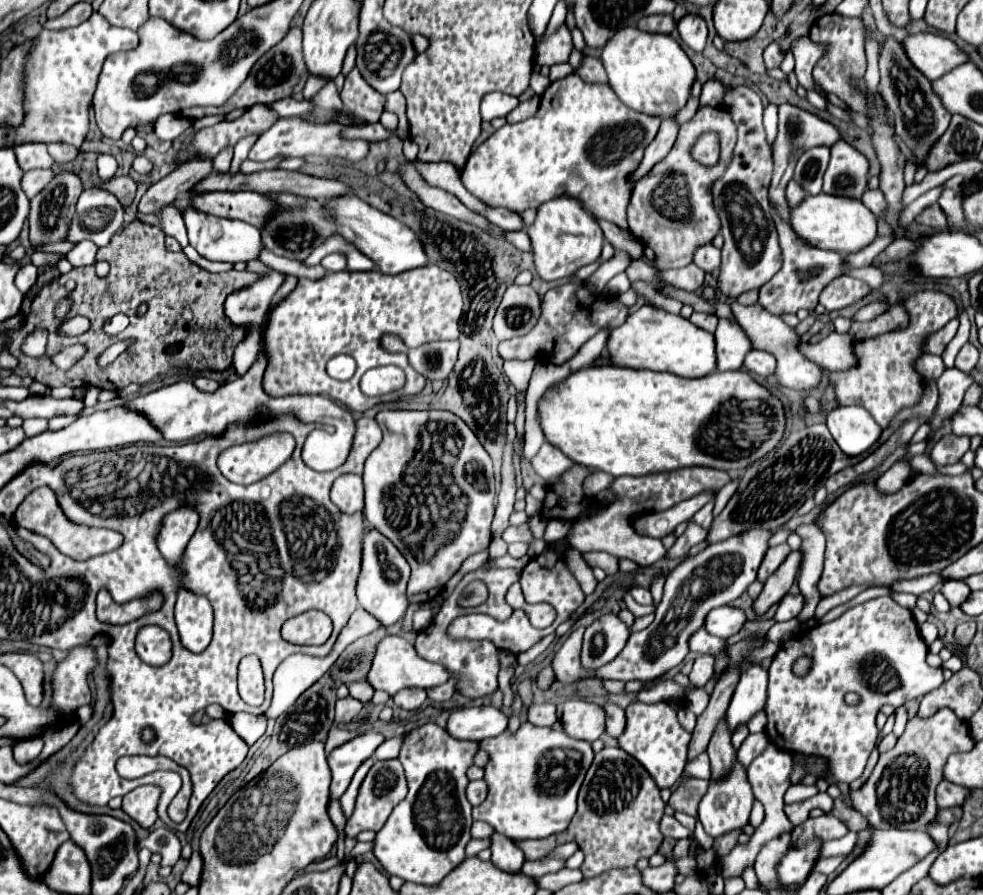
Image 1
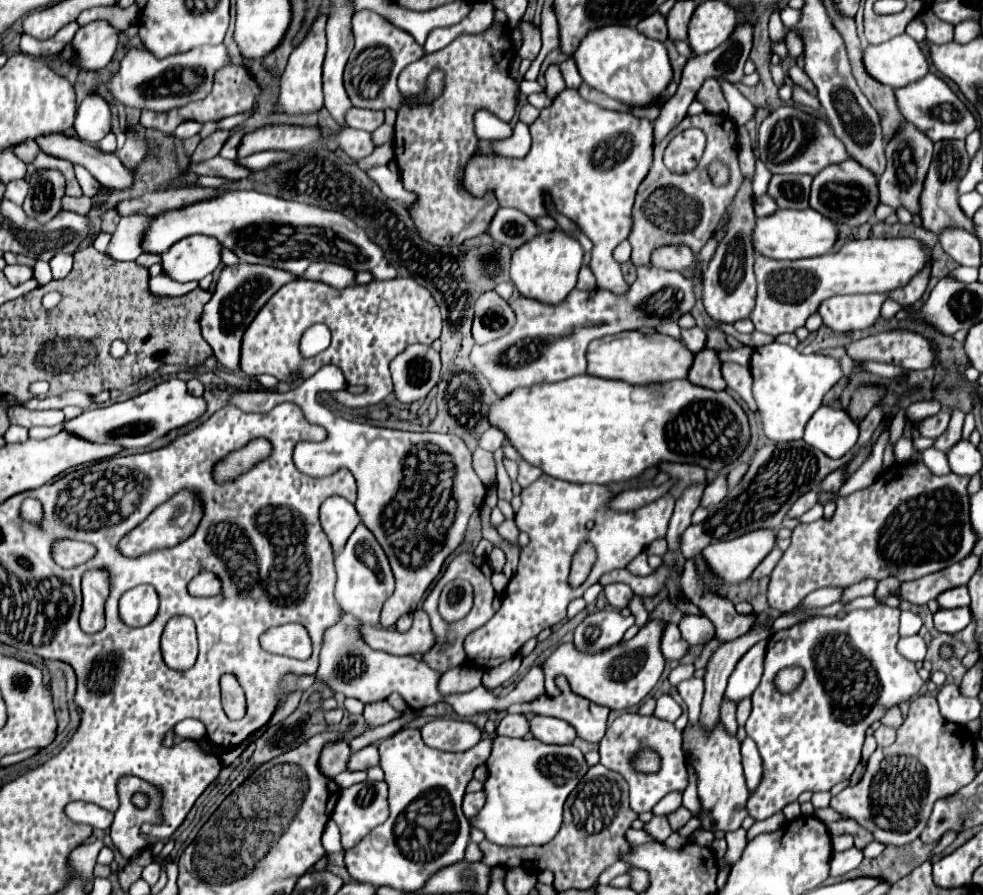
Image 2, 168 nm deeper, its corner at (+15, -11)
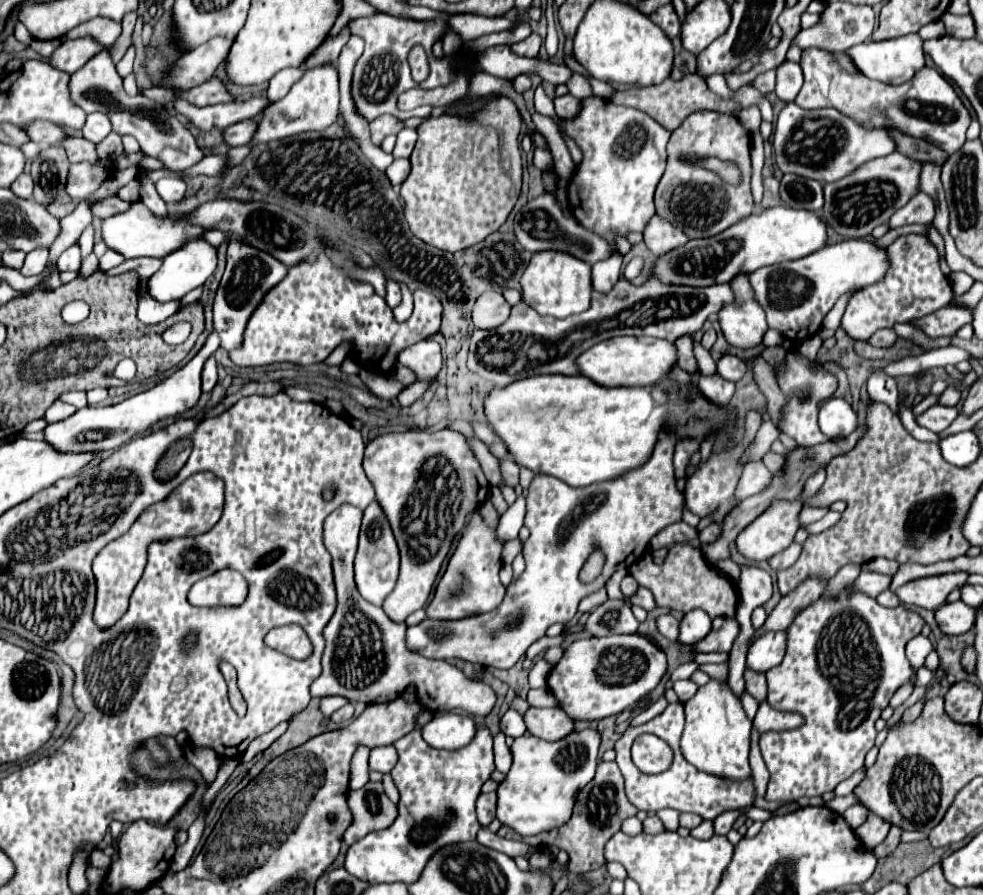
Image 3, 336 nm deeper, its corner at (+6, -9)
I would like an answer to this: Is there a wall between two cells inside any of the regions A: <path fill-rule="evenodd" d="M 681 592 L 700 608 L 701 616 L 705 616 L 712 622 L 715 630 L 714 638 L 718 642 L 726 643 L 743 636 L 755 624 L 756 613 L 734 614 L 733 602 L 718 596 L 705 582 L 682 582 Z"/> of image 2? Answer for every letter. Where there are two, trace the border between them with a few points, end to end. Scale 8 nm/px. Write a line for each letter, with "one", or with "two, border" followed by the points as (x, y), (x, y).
A: one

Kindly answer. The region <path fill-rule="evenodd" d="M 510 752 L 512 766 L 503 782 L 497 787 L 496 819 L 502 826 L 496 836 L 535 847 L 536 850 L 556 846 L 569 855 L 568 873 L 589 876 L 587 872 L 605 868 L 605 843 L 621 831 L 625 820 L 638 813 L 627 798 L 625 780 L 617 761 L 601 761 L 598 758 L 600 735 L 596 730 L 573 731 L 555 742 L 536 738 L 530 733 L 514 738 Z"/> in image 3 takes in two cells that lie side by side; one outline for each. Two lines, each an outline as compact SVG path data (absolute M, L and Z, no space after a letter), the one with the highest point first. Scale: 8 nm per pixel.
M587 729L581 732L573 731L569 736L555 742L536 738L530 733L514 739L510 747L512 766L497 787L496 819L502 826L509 827L524 837L561 828L571 819L577 793L595 777L599 761L600 735L596 730Z
M599 760L595 777L577 793L574 810L567 824L553 831L529 837L520 836L513 829L501 826L499 831L496 832L496 836L528 844L530 847L535 847L536 850L556 846L569 855L568 873L576 876L589 876L587 872L597 870L597 868L601 868L601 870L605 868L605 843L616 832L620 832L624 821L635 817L637 811L636 806L633 806L627 798L625 780L619 770L617 761L603 762Z

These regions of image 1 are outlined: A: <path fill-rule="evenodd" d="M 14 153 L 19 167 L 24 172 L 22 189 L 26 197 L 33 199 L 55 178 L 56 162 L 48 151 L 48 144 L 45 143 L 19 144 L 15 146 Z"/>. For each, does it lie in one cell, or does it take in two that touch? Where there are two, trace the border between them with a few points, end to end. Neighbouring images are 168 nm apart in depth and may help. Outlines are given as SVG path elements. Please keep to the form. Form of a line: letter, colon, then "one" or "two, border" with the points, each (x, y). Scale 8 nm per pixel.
A: two, border (53, 168), (33, 168), (24, 172)

